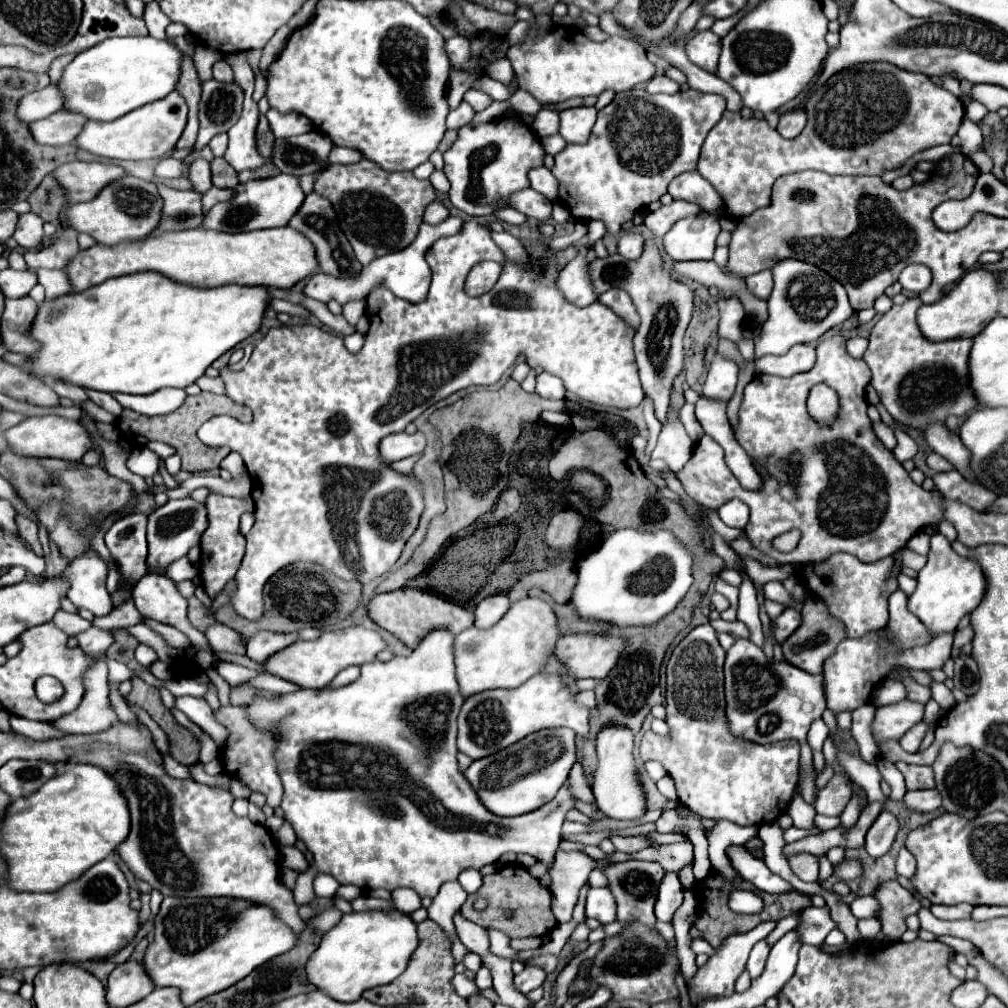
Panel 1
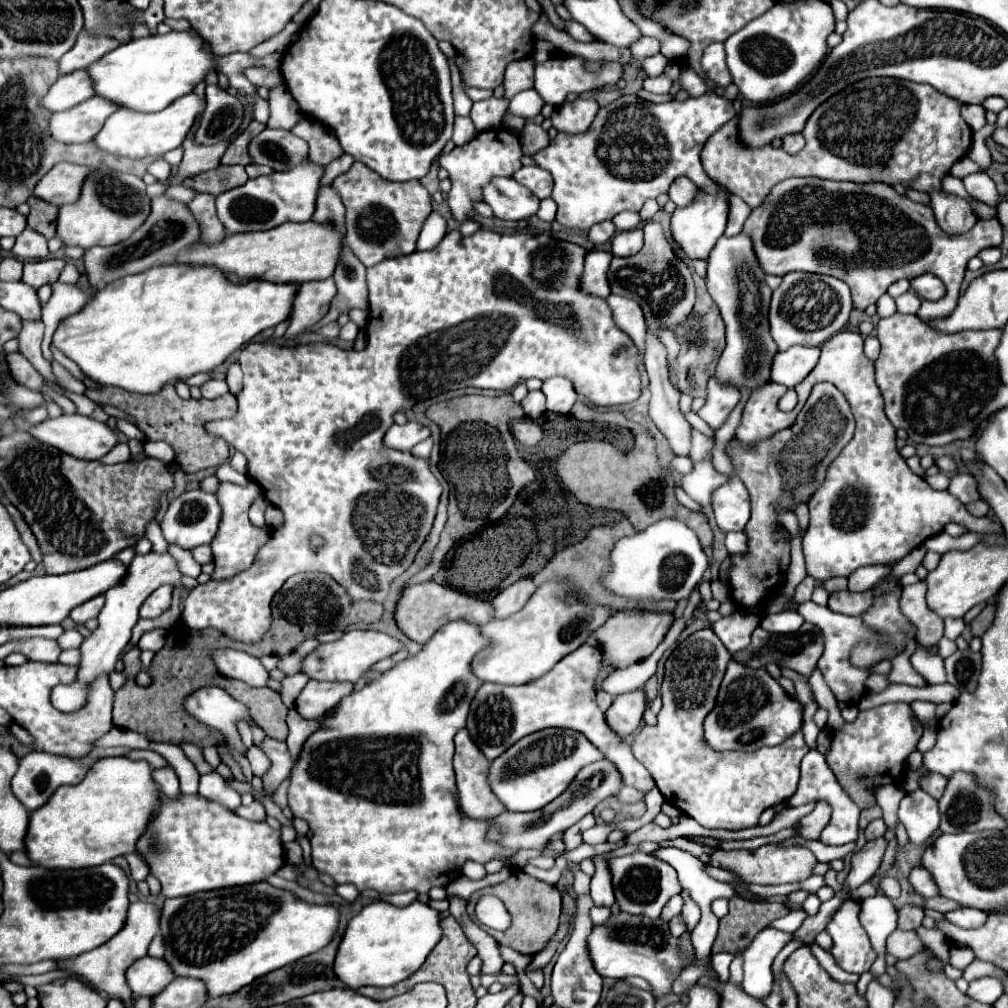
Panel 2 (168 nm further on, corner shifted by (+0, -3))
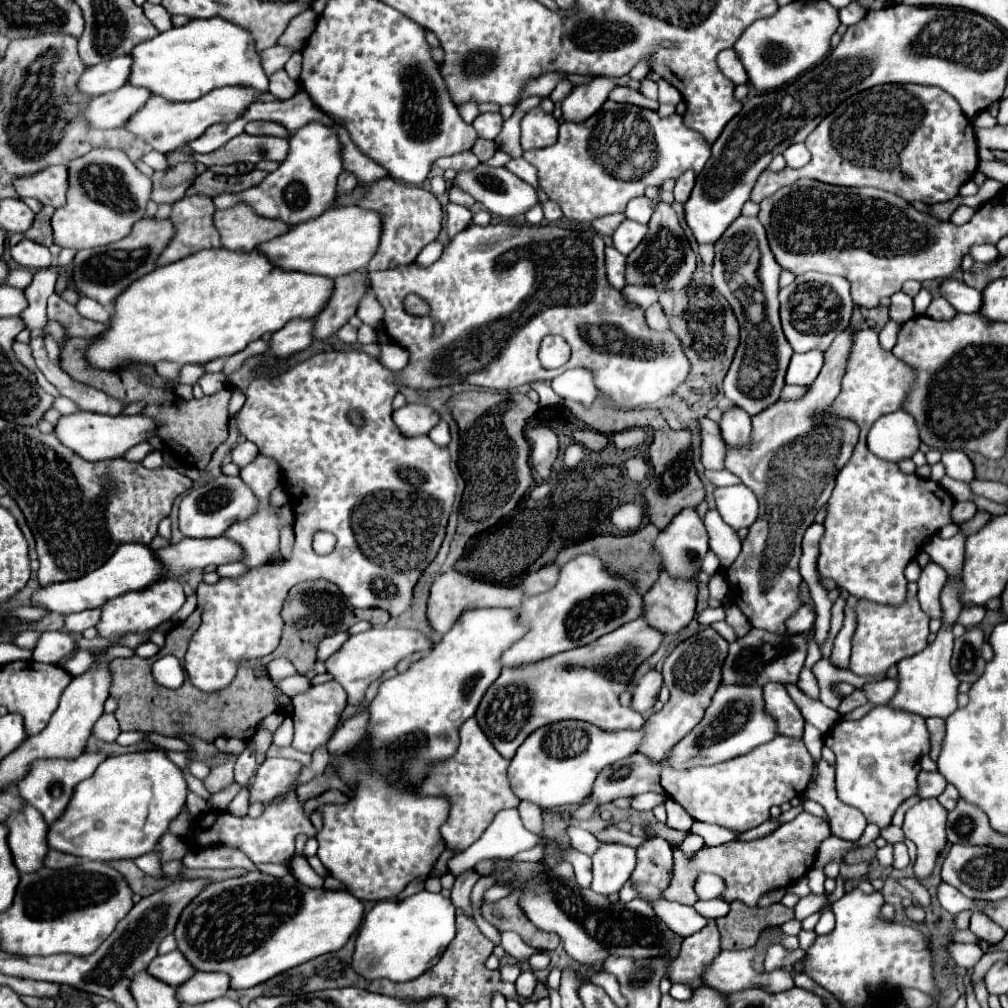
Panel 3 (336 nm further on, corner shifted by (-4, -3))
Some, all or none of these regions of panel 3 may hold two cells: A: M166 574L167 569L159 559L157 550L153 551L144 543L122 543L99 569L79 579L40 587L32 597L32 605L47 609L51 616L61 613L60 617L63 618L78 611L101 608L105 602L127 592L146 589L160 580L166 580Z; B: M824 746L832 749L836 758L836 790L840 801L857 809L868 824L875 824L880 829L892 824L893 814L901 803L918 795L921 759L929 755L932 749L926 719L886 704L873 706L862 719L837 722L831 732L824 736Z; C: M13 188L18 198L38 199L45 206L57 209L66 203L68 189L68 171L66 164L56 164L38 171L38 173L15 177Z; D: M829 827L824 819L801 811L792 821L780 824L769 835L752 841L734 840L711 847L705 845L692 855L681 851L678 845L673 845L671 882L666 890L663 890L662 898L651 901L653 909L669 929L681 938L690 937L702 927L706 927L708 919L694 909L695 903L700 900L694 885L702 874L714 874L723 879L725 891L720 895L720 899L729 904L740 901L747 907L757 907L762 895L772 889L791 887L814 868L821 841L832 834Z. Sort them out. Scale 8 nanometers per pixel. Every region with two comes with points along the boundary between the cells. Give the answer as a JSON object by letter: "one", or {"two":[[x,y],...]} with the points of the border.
{"A":"one","B":"one","C":"one","D":{"two":[[661,898],[677,902],[693,906]]}}

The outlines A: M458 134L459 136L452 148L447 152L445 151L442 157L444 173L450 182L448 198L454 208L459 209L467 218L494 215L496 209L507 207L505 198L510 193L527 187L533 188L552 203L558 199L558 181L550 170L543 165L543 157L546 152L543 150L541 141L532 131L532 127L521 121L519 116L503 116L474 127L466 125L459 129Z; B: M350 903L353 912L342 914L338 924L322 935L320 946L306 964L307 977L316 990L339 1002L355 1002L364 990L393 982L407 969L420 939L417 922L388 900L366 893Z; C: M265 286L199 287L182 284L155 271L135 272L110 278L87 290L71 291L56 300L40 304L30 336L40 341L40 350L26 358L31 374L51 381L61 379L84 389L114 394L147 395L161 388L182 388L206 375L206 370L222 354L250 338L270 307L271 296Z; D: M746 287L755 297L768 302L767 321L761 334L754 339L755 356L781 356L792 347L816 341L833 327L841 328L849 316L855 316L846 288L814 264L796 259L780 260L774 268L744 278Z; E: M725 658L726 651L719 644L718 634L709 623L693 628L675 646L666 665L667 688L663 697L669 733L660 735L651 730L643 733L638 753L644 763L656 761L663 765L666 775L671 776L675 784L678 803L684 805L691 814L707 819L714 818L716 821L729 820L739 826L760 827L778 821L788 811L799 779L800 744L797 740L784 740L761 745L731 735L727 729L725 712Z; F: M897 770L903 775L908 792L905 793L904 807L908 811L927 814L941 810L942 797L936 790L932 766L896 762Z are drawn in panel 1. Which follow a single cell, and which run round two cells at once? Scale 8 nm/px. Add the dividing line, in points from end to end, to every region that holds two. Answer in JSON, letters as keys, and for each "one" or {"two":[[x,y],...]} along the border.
{"A":{"two":[[542,165],[533,167],[527,173],[527,184],[529,186]]},"B":{"two":[[394,908],[389,910],[367,909],[353,912]]},"C":"one","D":{"two":[[772,269],[773,286],[766,299]]},"E":"one","F":{"two":[[935,789],[921,788],[908,791]]}}

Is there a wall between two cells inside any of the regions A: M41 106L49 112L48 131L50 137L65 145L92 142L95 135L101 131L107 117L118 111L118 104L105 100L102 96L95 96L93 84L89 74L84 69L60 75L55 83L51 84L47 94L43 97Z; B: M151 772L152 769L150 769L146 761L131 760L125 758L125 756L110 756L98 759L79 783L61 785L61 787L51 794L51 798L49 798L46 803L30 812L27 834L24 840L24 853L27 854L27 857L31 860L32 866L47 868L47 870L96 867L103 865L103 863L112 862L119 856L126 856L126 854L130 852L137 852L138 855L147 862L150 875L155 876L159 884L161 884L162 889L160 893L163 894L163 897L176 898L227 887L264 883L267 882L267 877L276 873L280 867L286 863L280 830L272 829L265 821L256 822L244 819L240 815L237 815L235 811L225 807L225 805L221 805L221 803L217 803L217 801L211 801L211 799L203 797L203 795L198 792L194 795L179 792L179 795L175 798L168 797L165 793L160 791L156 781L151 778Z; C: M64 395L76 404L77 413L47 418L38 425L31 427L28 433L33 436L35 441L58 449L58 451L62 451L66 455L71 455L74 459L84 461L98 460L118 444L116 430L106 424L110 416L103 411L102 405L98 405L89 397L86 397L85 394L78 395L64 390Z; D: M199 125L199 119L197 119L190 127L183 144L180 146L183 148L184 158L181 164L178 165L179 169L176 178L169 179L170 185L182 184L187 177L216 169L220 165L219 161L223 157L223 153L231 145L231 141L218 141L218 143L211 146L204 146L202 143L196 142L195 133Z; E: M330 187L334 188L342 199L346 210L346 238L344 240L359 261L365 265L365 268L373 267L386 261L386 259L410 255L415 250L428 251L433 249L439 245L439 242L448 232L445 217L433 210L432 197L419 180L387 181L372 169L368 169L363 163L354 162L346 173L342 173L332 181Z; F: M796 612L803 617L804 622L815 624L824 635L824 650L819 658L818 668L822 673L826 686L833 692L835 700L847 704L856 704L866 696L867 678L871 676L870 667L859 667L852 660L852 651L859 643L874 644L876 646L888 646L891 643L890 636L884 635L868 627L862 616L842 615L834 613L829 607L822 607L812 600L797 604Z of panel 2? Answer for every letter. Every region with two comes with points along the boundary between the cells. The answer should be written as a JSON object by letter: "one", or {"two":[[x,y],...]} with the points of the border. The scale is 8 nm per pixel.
{"A":{"two":[[94,96],[90,96],[69,108],[50,114]]},"B":{"two":[[159,789],[157,794],[159,799],[158,807],[136,839],[134,851]]},"C":{"two":[[77,413],[79,412],[90,418],[105,422]]},"D":"one","E":{"two":[[433,210],[423,221],[416,240],[416,249]]},"F":"one"}

